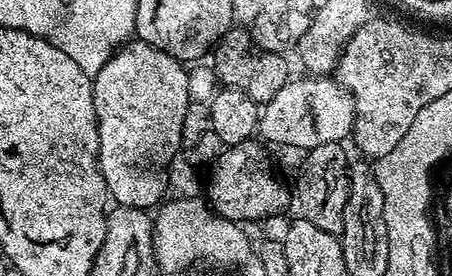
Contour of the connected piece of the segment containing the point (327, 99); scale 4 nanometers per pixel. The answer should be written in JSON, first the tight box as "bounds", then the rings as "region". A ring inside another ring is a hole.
{"bounds":[258,76,355,152],"region":[[[329,76],[302,77],[292,77],[262,107],[258,137],[264,143],[292,146],[298,152],[350,139],[355,129],[355,105],[347,89]]]}

